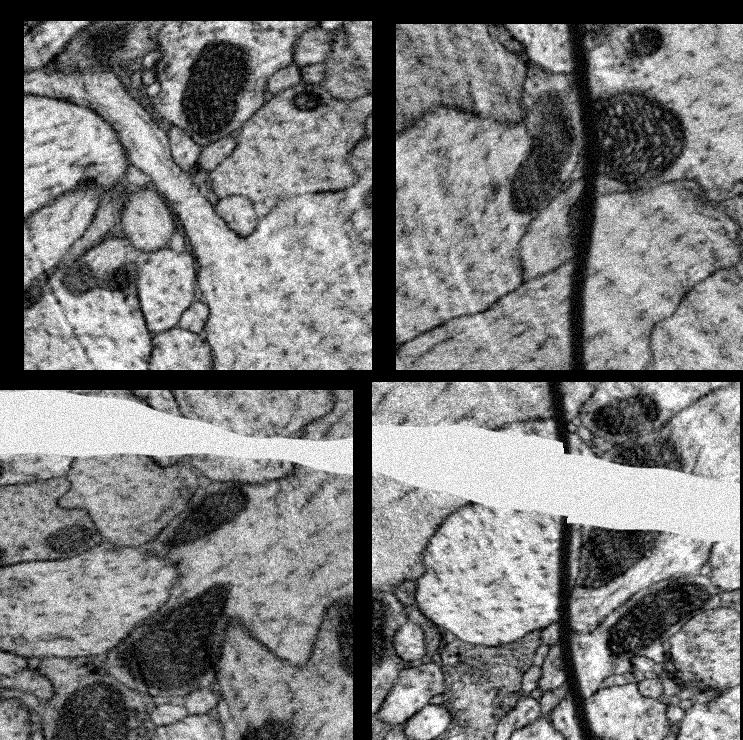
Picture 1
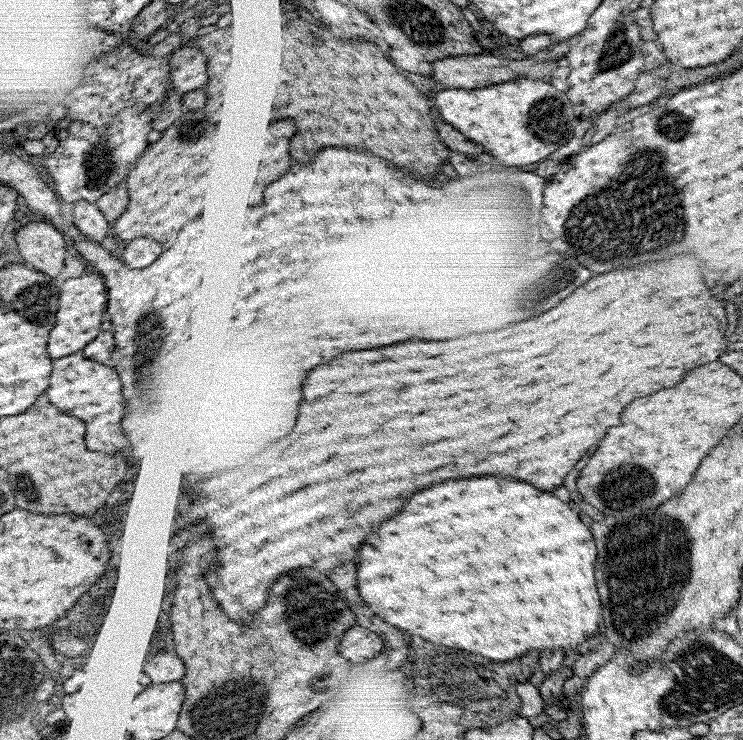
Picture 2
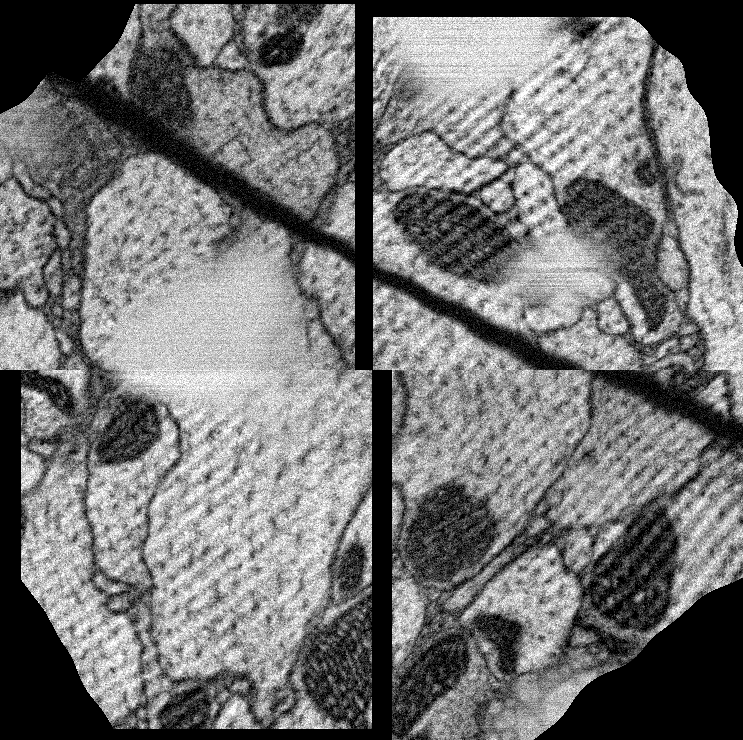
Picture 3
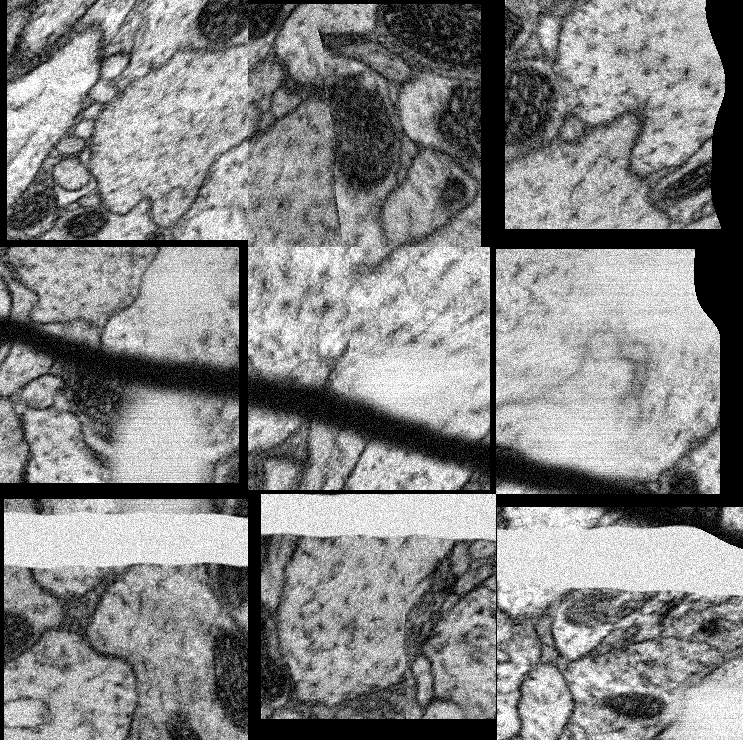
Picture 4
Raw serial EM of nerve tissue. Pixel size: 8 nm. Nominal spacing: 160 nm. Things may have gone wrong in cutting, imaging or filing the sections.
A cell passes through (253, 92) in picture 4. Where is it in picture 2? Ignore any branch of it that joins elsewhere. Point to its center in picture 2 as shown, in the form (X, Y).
(478, 72)

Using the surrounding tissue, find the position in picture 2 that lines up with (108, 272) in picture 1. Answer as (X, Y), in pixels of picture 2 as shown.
(18, 303)

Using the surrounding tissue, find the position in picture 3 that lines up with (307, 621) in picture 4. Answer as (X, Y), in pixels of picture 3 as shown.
(205, 207)

